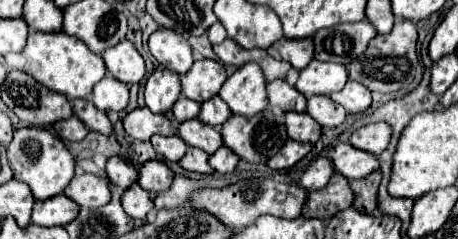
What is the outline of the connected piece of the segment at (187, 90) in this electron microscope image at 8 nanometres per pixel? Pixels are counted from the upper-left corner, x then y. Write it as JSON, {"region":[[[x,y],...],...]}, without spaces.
{"region":[[[197,59],[191,65],[191,69],[181,77],[183,95],[203,103],[219,93],[225,79],[227,79],[227,71],[223,63],[213,59]]]}

